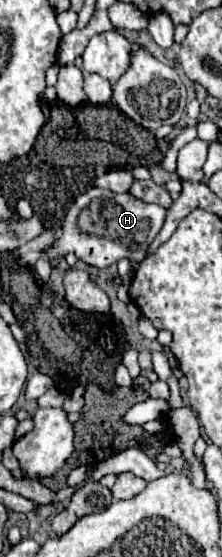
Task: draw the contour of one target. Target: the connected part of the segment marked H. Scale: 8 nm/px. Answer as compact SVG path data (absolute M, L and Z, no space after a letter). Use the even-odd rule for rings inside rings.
M94 186L72 202L62 222L62 234L50 246L46 246L44 252L52 268L56 268L60 258L68 256L70 252L94 268L108 268L108 264L114 264L120 258L142 260L150 242L160 232L164 216L166 210L158 204L148 204L132 194L116 194Z

